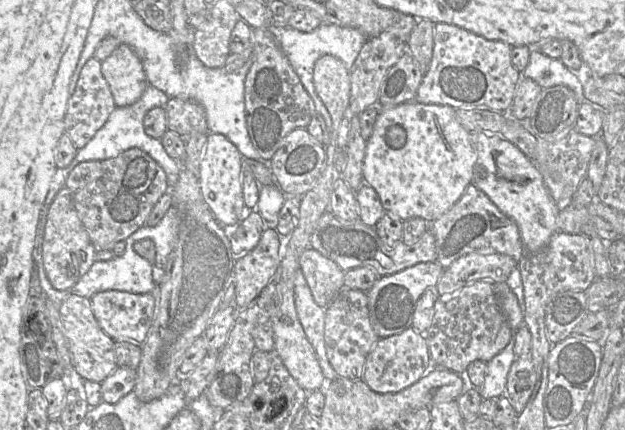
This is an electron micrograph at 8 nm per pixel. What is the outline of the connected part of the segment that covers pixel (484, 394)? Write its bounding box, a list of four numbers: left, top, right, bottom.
[476,331,516,400]

